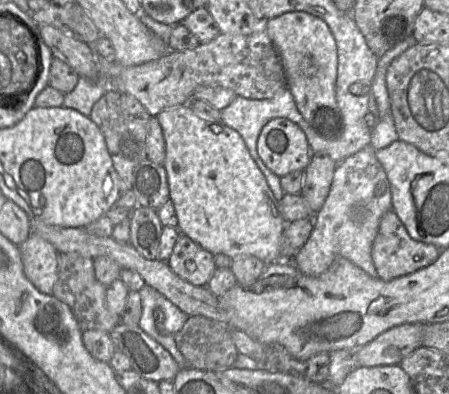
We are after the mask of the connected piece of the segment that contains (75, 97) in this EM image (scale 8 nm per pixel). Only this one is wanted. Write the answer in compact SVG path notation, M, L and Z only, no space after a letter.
M100 73L98 80L90 80L80 76L76 87L70 93L65 94L62 106L74 109L89 117L94 104L109 88L102 73Z

